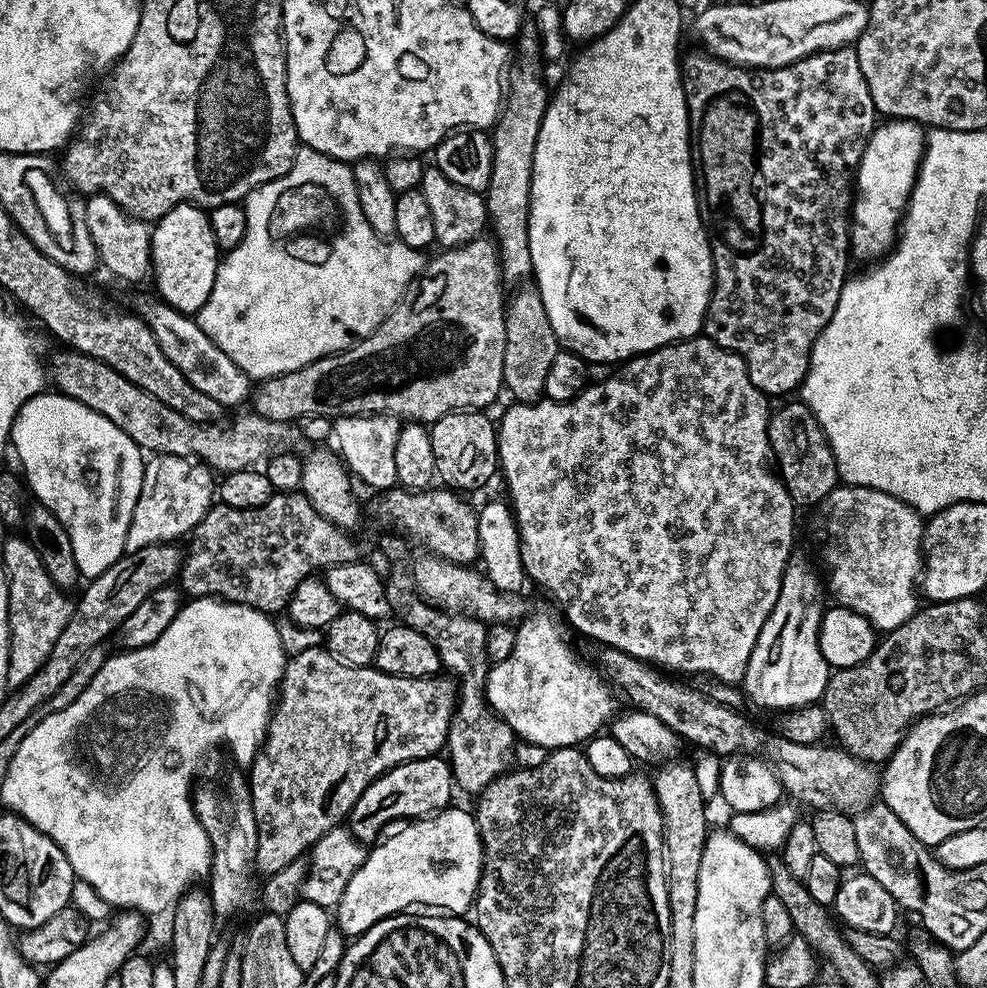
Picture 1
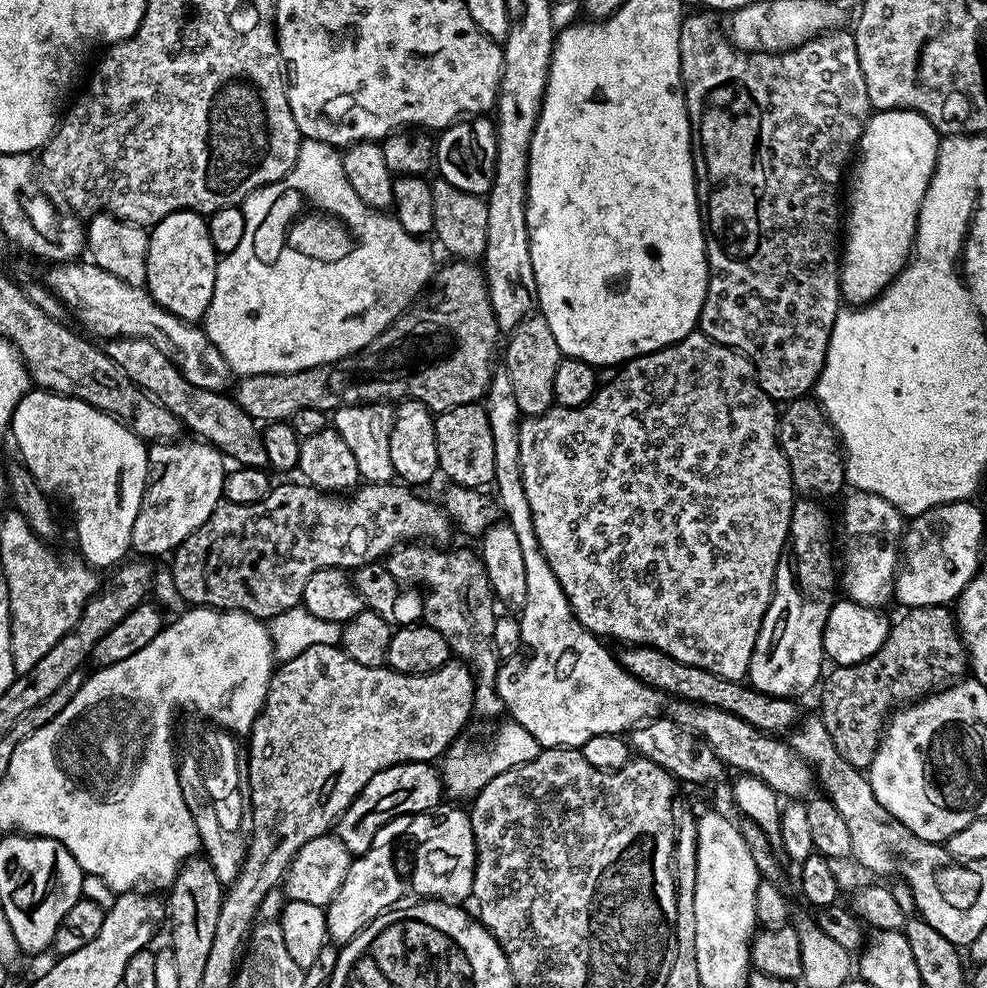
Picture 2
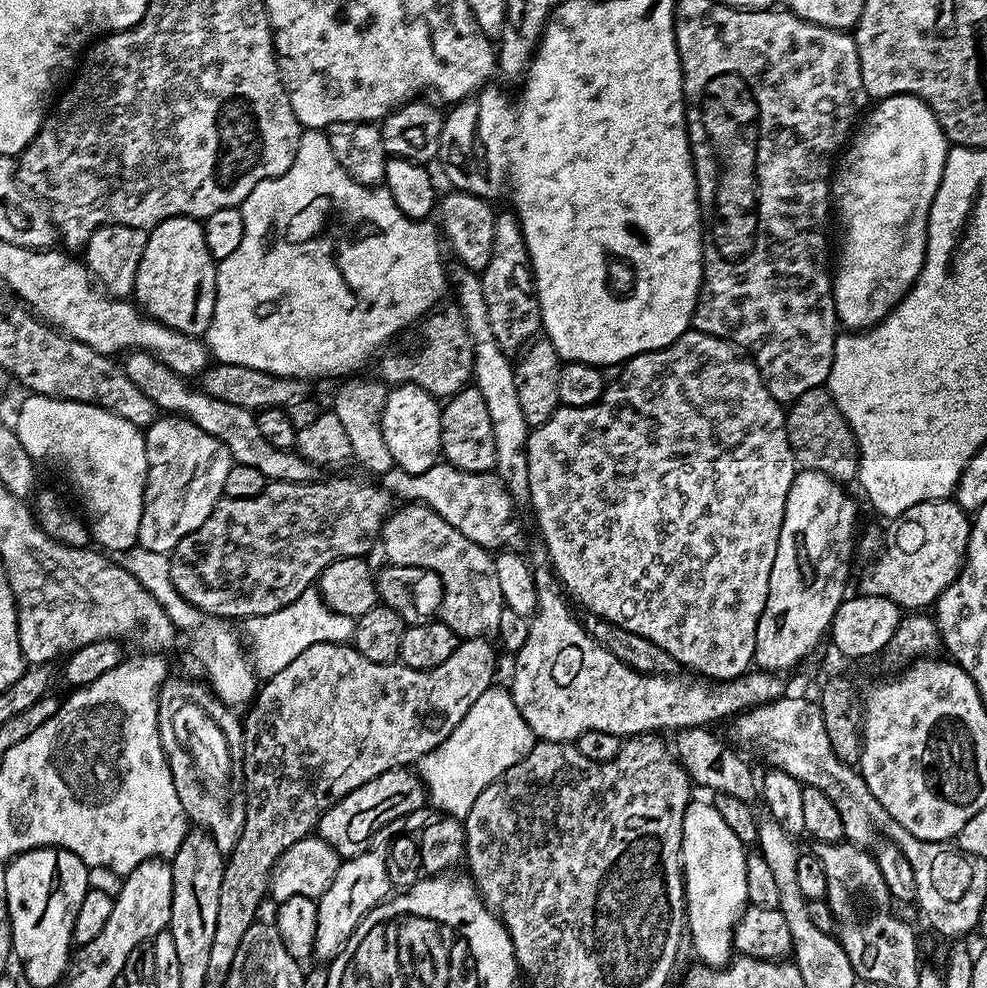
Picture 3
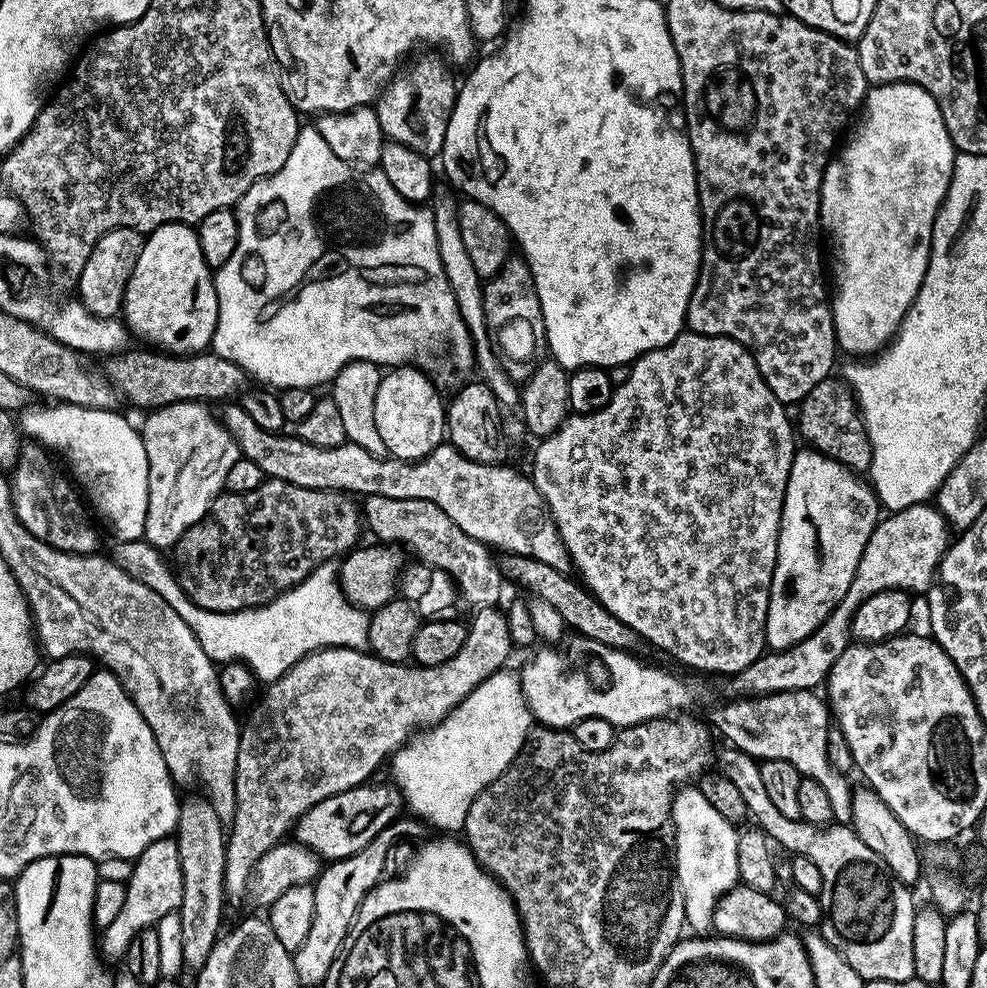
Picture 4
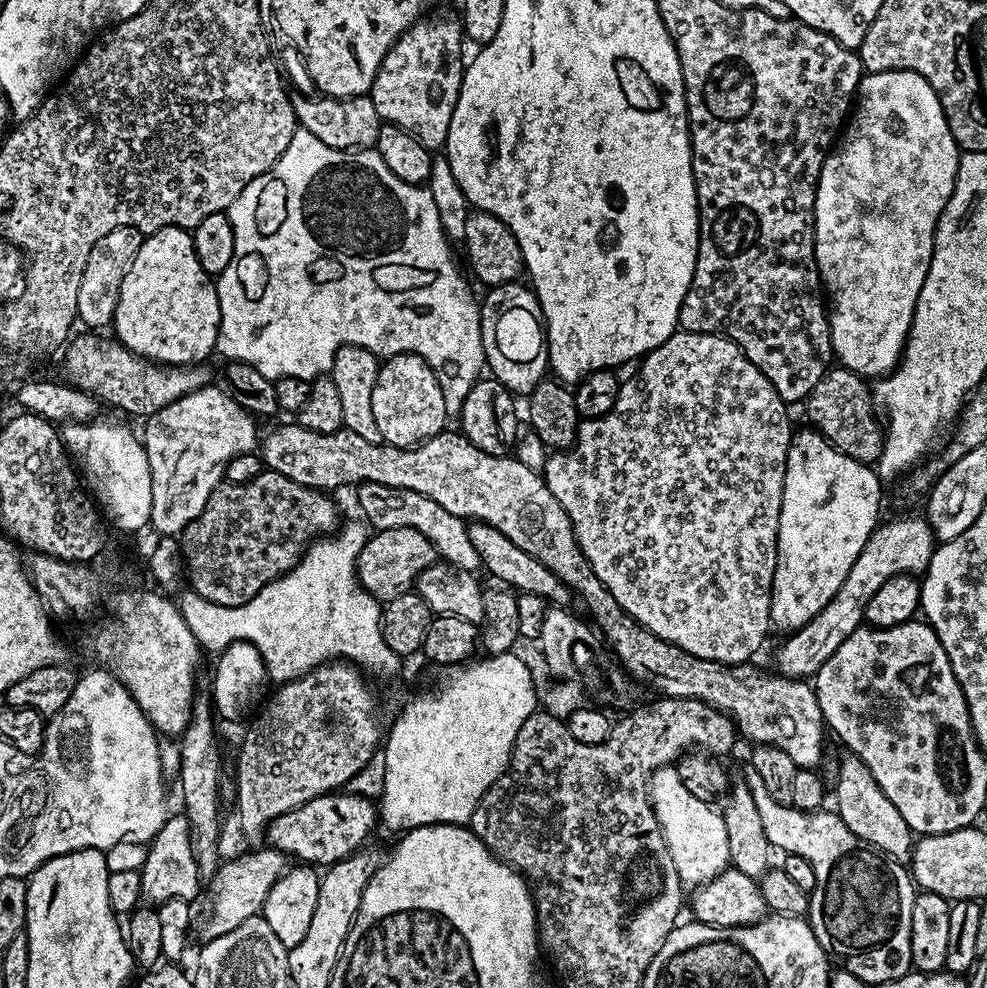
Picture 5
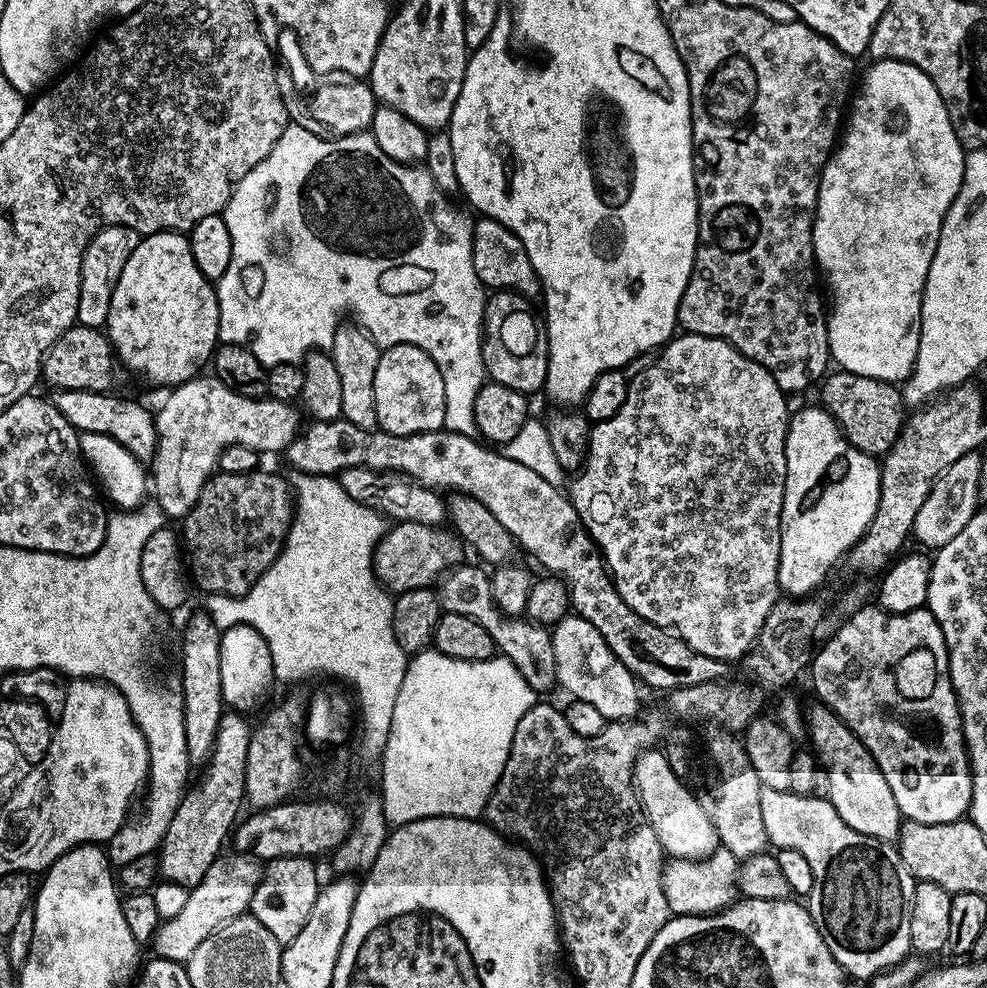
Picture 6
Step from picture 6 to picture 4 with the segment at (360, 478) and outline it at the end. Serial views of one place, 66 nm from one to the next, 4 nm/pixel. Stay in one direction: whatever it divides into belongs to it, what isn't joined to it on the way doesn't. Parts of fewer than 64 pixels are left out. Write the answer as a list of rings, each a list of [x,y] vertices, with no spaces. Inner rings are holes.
[[[365,496],[362,500],[362,520],[368,528],[373,532],[377,541],[403,546],[409,553],[412,552],[417,561],[421,564],[428,564],[431,568],[441,568],[446,570],[446,574],[452,576],[459,595],[462,600],[468,604],[476,604],[477,609],[489,606],[499,605],[500,600],[500,584],[502,585],[502,573],[497,557],[493,555],[487,544],[478,542],[474,538],[470,538],[470,534],[466,534],[462,530],[458,530],[458,526],[454,526],[454,522],[450,522],[450,518],[443,510],[438,510],[438,506],[429,500],[422,498],[386,498],[385,496]]]

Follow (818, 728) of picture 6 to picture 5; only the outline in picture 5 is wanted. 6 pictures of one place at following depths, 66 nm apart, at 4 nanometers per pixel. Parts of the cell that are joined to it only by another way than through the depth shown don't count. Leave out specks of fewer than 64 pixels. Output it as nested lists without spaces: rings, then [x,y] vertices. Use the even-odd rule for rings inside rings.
[[[844,754],[840,760],[840,769],[836,772],[836,805],[835,811],[850,826],[858,838],[862,838],[867,844],[881,851],[893,860],[901,862],[907,861],[912,854],[912,845],[914,843],[914,833],[909,828],[906,818],[898,814],[898,806],[882,794],[878,782],[874,782],[874,774],[857,756]]]

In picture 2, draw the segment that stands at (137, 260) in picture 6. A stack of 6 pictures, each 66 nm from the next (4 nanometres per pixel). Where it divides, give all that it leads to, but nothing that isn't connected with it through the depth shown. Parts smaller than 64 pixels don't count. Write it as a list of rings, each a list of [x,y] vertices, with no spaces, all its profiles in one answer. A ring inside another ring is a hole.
[[[172,212],[158,223],[151,225],[148,232],[148,253],[146,254],[146,278],[148,293],[170,314],[189,322],[203,321],[214,294],[218,254],[210,242],[207,219],[199,212]]]

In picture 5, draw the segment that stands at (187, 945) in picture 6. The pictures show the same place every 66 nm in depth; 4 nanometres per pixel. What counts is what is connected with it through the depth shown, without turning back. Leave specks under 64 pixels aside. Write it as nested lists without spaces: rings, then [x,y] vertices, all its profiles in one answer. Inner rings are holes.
[[[271,846],[263,847],[257,852],[236,856],[225,864],[223,861],[212,873],[212,909],[200,928],[201,941],[207,942],[222,934],[230,934],[234,926],[242,926],[242,922],[259,917],[263,913],[266,894],[270,894],[270,886],[274,886],[274,882],[278,882],[278,878],[286,871],[284,853]]]

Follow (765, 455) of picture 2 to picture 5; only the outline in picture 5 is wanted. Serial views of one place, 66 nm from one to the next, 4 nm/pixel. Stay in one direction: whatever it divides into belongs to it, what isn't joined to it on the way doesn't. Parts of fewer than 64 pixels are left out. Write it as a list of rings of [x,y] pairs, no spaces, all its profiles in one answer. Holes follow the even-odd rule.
[[[677,330],[669,340],[662,342],[662,346],[640,360],[638,374],[634,374],[630,382],[621,384],[618,402],[614,402],[609,412],[593,420],[581,419],[575,444],[567,451],[553,451],[544,461],[542,475],[550,494],[554,494],[562,510],[566,510],[582,554],[621,610],[646,631],[698,658],[731,665],[751,661],[764,635],[770,632],[776,535],[782,510],[788,448],[794,435],[794,427],[788,421],[788,408],[766,374],[746,358],[734,341],[715,332]]]

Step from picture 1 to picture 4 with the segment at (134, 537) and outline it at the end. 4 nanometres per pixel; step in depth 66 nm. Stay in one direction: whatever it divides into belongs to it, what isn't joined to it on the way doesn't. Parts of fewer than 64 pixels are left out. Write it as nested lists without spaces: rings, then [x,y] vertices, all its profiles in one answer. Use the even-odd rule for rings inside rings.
[[[183,400],[153,409],[144,424],[141,423],[140,433],[147,458],[147,514],[143,537],[159,550],[175,547],[185,530],[204,517],[209,506],[225,489],[231,466],[242,458],[234,437],[207,408],[203,401]]]

